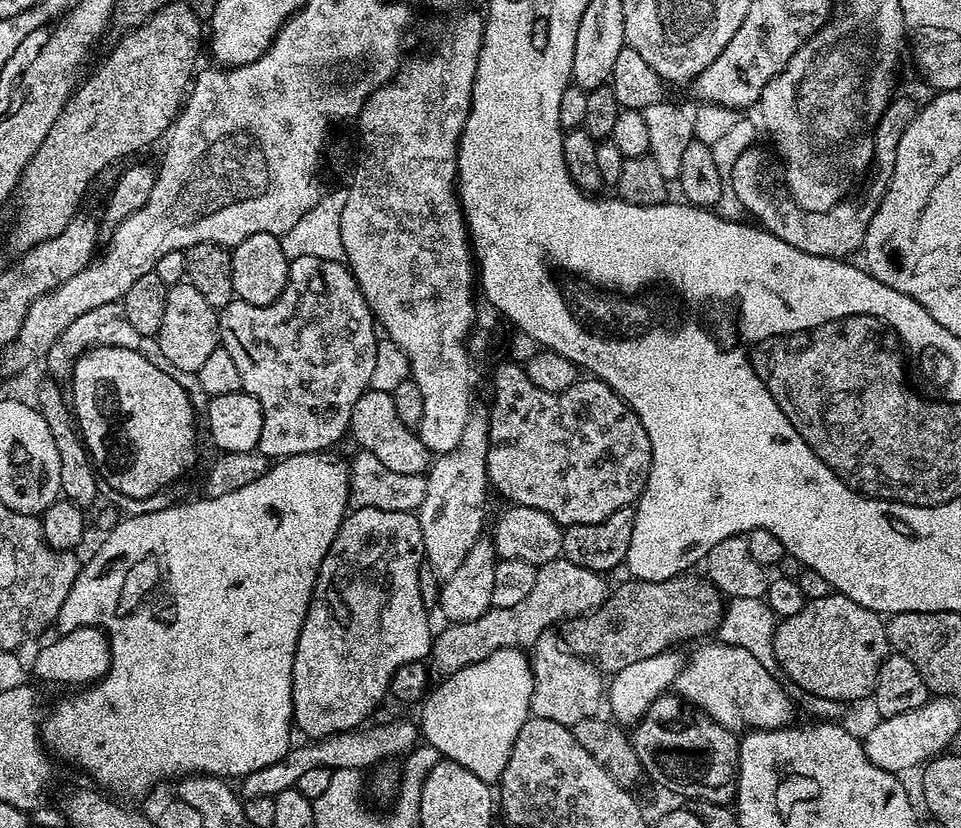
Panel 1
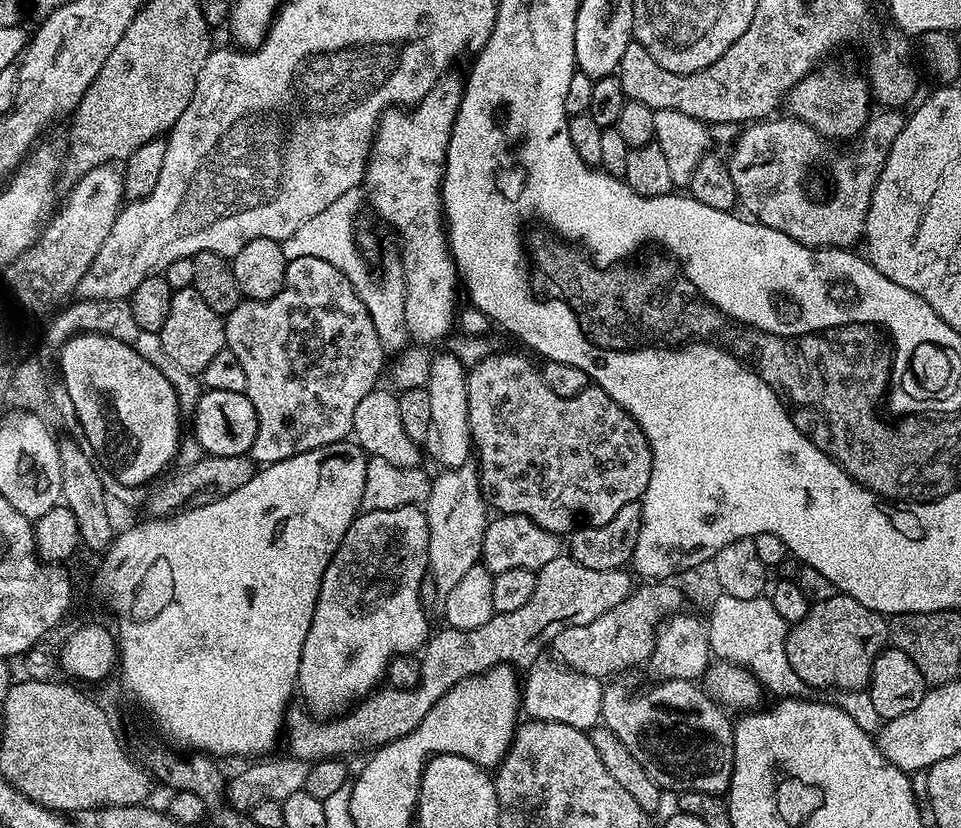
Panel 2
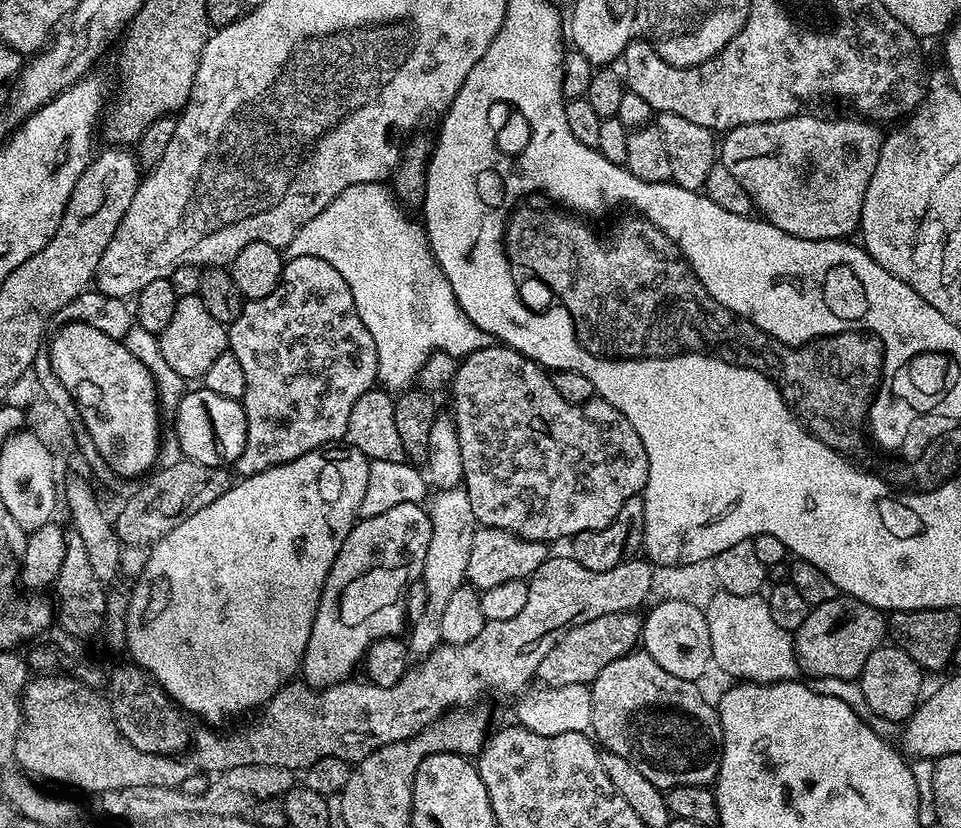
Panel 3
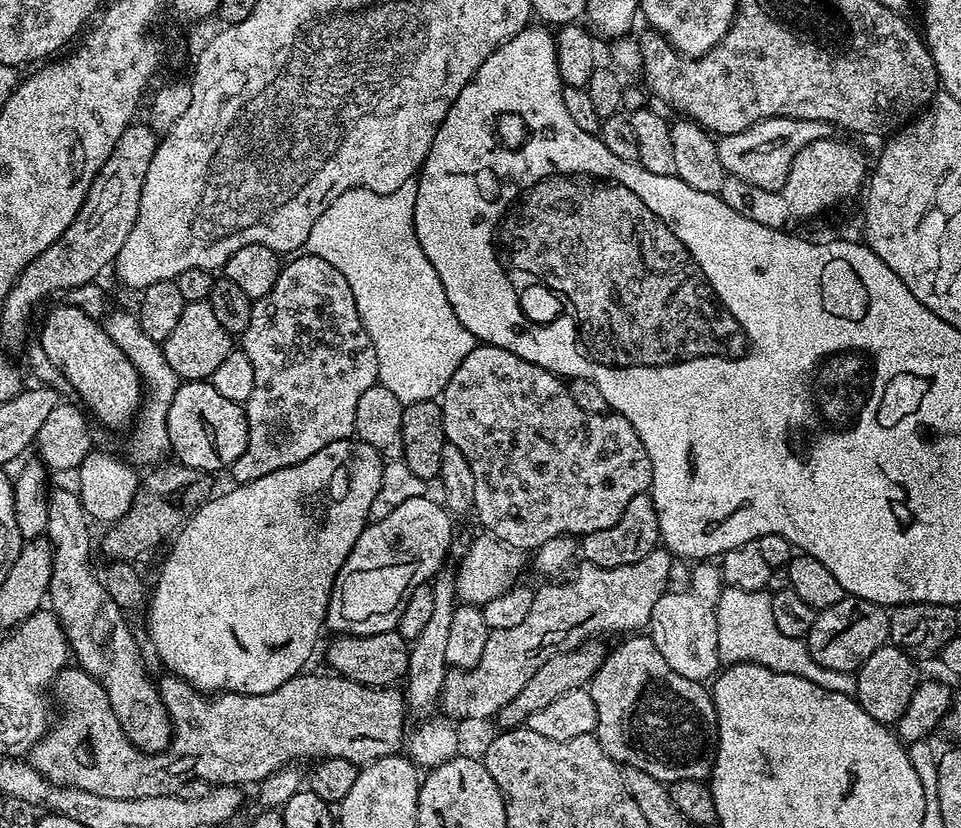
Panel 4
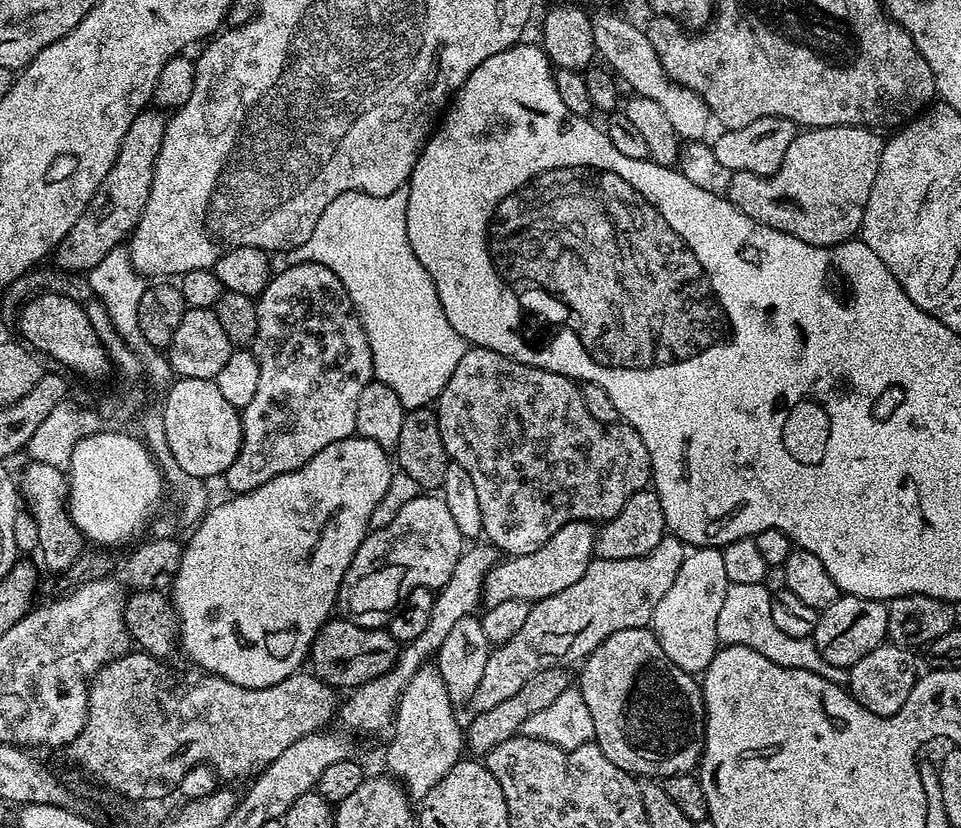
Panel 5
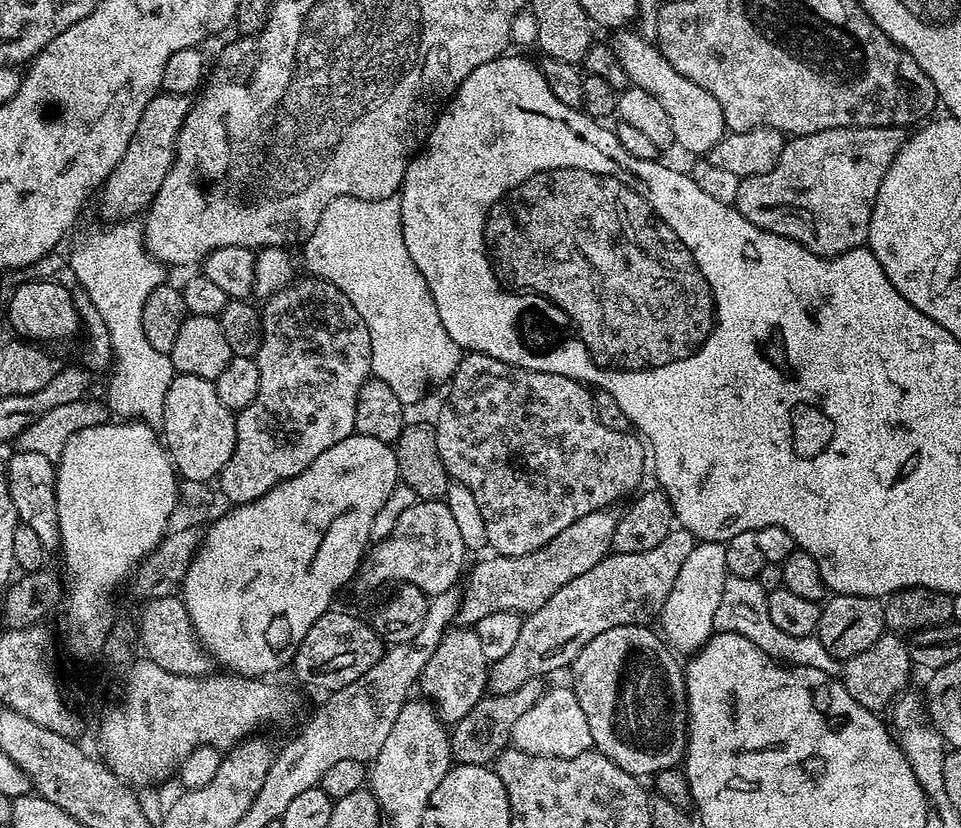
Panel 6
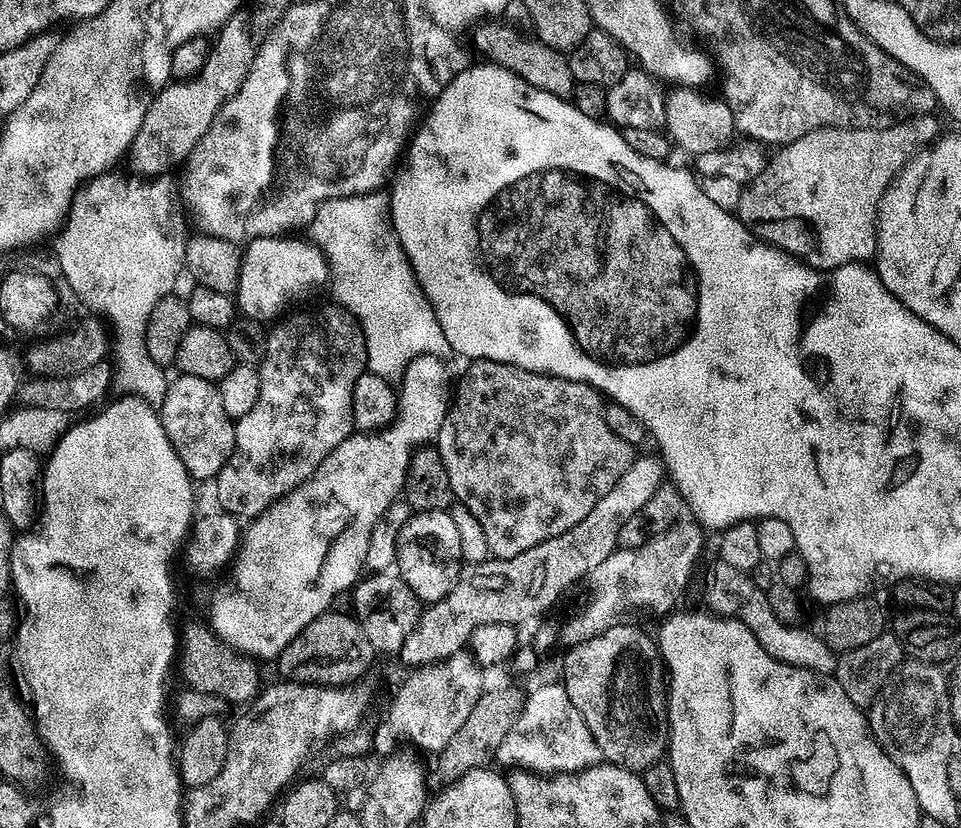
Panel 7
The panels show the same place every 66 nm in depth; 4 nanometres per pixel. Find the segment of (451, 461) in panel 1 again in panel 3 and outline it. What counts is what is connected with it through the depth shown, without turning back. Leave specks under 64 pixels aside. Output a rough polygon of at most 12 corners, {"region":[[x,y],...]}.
{"region":[[463,486],[430,500],[426,614],[406,636],[416,658],[443,641],[478,527]]}

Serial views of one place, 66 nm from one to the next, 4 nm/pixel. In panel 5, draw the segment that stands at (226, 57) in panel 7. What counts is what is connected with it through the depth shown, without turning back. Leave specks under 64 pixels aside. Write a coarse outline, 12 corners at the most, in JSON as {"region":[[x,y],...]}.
{"region":[[130,122],[110,174],[54,250],[87,273],[131,237],[150,198],[165,123]]}

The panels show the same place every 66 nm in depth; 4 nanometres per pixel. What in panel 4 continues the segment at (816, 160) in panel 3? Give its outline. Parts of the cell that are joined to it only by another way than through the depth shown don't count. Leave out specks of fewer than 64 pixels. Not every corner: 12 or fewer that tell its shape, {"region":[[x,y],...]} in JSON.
{"region":[[775,116],[719,137],[727,175],[762,190],[788,181],[824,120]]}

